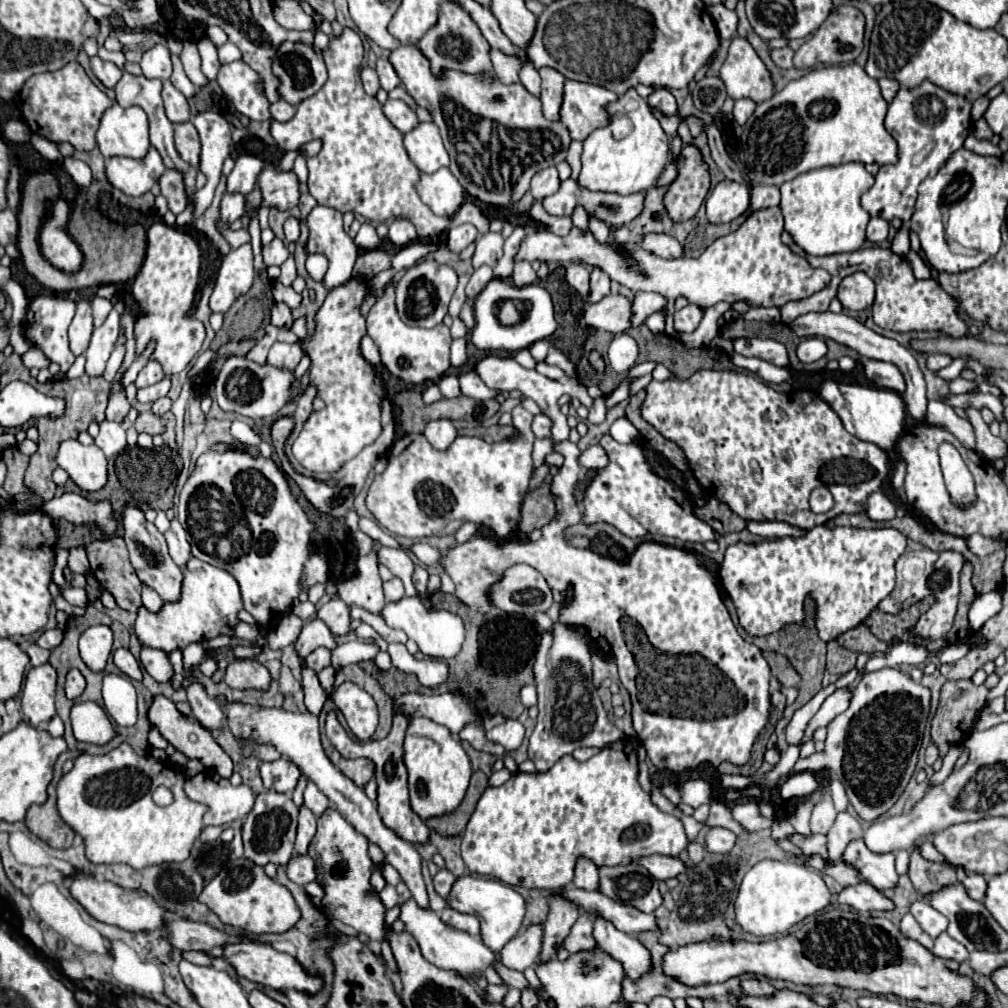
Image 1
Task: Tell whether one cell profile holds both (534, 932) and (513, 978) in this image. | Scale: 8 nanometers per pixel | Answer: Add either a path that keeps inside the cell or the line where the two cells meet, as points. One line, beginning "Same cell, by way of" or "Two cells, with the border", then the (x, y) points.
Two cells, with the border (501, 961), (501, 963), (504, 966), (507, 966), (508, 968), (514, 970), (519, 970), (520, 972), (524, 973)

